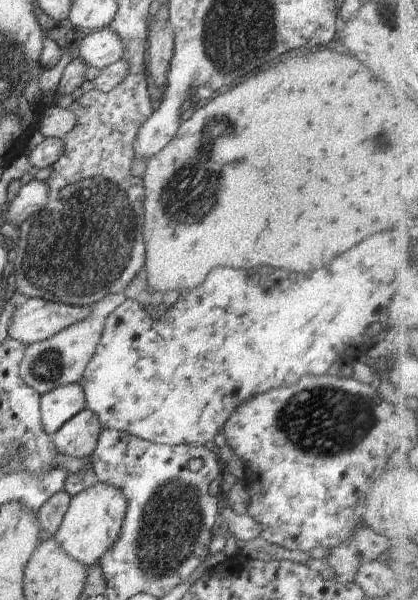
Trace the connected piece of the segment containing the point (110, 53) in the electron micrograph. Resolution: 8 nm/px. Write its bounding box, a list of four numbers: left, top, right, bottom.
[79,27,125,69]

